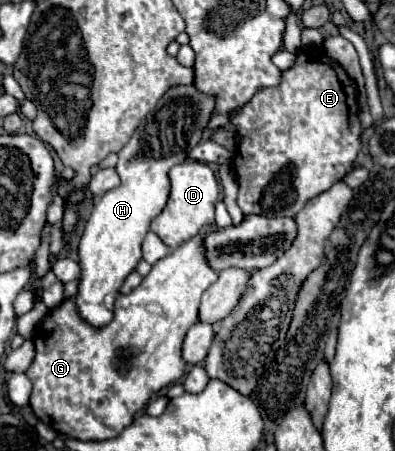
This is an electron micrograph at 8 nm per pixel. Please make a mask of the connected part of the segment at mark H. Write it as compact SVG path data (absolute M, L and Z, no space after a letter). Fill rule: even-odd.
M189 86L169 88L157 106L139 124L129 144L119 152L117 174L121 184L103 194L85 224L79 242L81 282L77 292L79 314L95 326L105 326L113 318L113 302L129 272L141 260L141 242L151 220L161 214L169 200L169 170L187 160L187 154L199 144L215 112L215 98Z

